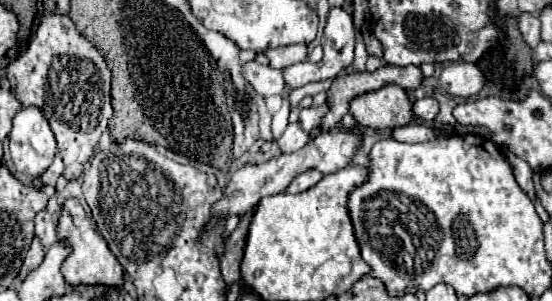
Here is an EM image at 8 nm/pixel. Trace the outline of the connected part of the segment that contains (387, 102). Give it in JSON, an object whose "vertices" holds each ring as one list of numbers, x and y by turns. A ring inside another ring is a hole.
{"vertices":[[386,84,378,90,356,96,350,102,350,114,360,126,392,130,406,126,412,120,412,104,404,88]]}

